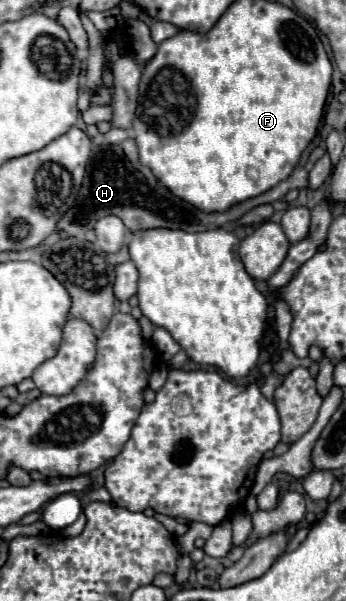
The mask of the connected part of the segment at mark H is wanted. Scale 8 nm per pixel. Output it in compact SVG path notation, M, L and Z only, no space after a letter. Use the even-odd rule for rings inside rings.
M102 144L102 146L94 146L92 148L92 156L88 160L86 166L86 176L80 188L80 196L76 200L76 204L72 206L70 214L64 214L62 220L58 222L58 230L64 230L66 236L84 236L86 230L92 230L96 220L108 214L116 214L124 220L124 224L130 230L144 230L144 228L178 228L178 230L186 230L186 232L198 232L198 230L214 230L220 226L228 226L230 222L240 220L248 210L252 210L254 206L260 204L268 204L268 202L276 202L280 200L288 190L294 188L306 188L308 186L308 170L304 168L296 168L284 182L280 182L278 186L274 186L272 190L250 198L246 202L240 202L236 206L232 206L226 212L200 212L198 208L194 208L192 204L176 198L174 194L170 194L170 190L164 188L164 192L154 192L146 178L130 164L130 160L124 156L120 146L110 146L110 144Z

